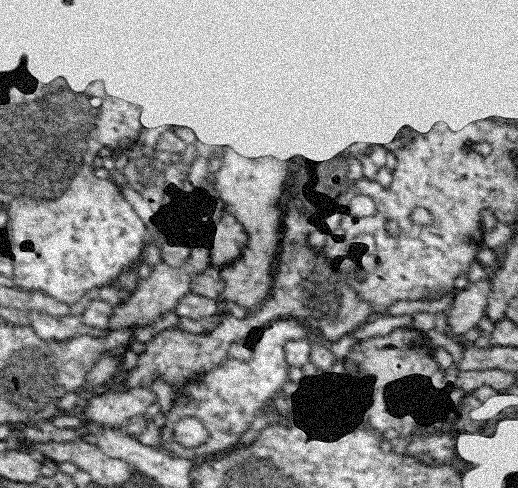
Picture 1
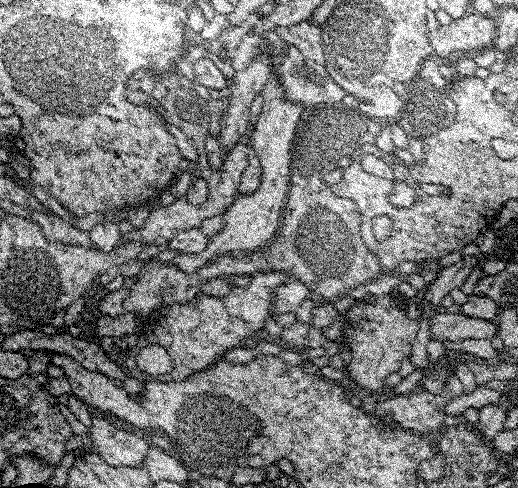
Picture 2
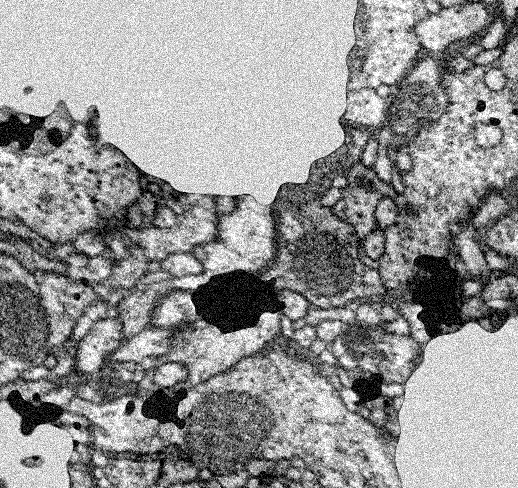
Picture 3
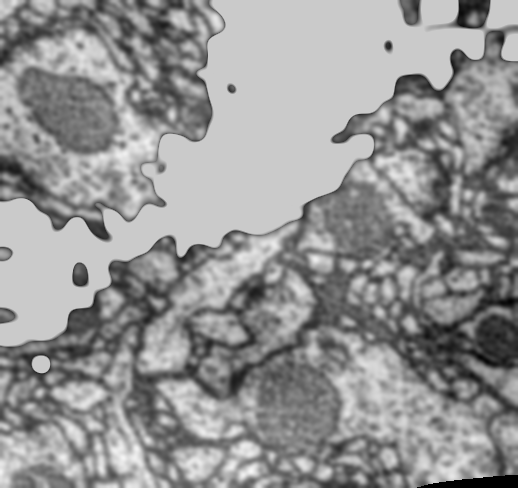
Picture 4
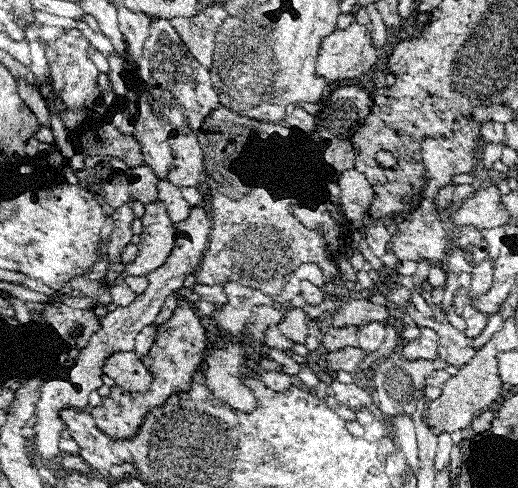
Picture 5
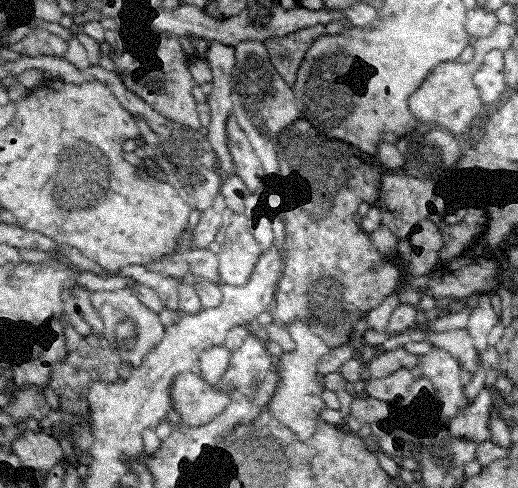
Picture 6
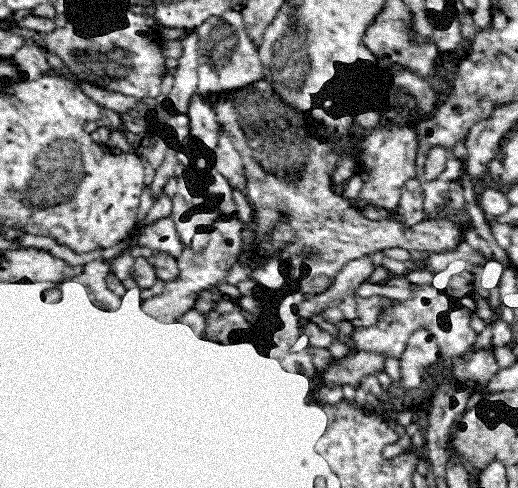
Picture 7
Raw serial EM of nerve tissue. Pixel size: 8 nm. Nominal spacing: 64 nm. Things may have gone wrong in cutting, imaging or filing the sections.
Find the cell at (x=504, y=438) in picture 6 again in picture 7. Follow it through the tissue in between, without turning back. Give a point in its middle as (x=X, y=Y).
(x=505, y=358)

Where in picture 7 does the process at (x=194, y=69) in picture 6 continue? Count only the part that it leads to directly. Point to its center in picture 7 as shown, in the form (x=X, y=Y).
(x=171, y=50)

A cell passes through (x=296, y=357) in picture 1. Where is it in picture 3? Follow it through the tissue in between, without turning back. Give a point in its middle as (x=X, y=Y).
(x=295, y=306)

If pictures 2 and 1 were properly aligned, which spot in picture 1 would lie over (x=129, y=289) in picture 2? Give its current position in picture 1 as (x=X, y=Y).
(x=145, y=367)

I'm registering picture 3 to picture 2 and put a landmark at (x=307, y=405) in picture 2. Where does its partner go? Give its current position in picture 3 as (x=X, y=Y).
(x=315, y=405)

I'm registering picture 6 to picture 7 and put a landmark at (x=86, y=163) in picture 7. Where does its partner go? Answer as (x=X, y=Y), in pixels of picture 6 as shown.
(x=113, y=181)

